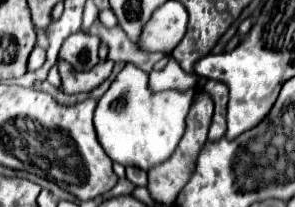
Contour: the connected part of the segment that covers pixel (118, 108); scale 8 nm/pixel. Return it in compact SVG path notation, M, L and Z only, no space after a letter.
M127 64L111 82L109 90L101 96L97 108L95 108L95 130L97 130L97 138L103 146L103 150L107 150L107 156L113 162L119 162L123 166L137 166L141 170L151 170L153 166L165 162L177 148L179 140L183 138L185 132L185 118L187 112L195 100L195 88L189 88L185 92L181 90L161 90L161 92L151 92L147 86L149 74L139 70L133 64Z

